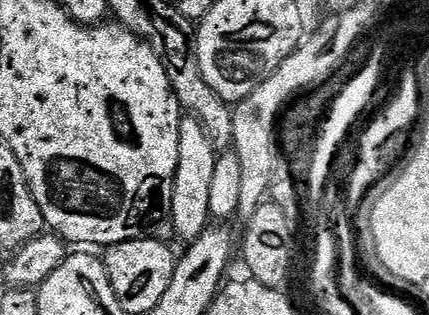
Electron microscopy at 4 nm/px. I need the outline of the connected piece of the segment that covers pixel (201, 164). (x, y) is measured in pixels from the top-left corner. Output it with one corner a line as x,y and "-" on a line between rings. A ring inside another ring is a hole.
184,115
179,121
177,134
177,174
173,178
173,198
171,199
170,227
175,228
183,242
196,240
209,227
212,219
209,210
209,189
213,182
213,166
217,159
217,149
207,131
191,116

